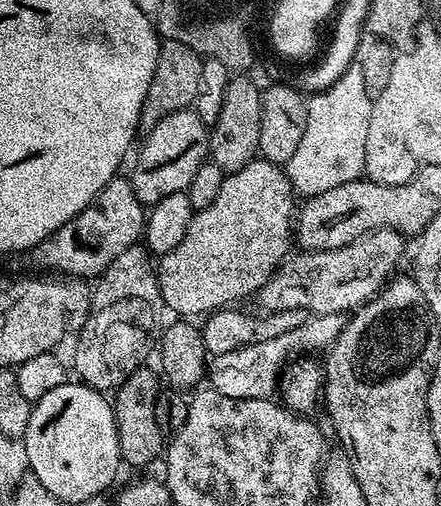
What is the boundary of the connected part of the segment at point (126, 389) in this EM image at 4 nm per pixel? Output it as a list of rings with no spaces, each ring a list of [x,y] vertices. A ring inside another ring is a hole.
[[[142,366],[122,382],[122,386],[114,393],[114,411],[116,413],[116,433],[118,434],[118,450],[120,459],[132,468],[144,468],[166,452],[166,435],[160,429],[160,420],[156,417],[156,403],[160,400],[160,384],[162,380],[155,371]]]

